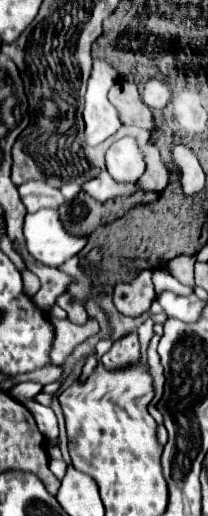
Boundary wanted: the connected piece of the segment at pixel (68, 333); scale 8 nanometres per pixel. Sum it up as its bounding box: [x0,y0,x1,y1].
[48,316,99,365]

